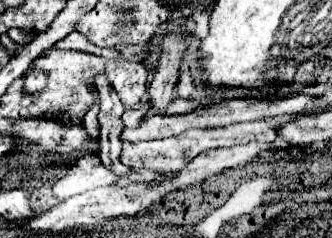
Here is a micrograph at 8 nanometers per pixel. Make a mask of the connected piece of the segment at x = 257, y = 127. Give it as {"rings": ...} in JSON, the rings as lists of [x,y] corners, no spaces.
{"rings":[[[279,115],[271,119],[261,119],[261,121],[245,121],[245,123],[233,123],[227,127],[217,127],[217,129],[187,129],[181,135],[167,137],[167,139],[155,139],[155,141],[143,141],[143,143],[131,143],[121,147],[121,163],[127,167],[147,167],[155,171],[181,171],[183,165],[193,161],[199,153],[217,149],[217,147],[233,147],[233,145],[243,145],[249,141],[273,141],[277,137],[277,131],[281,125],[287,125],[289,121],[297,119],[299,115]]]}

